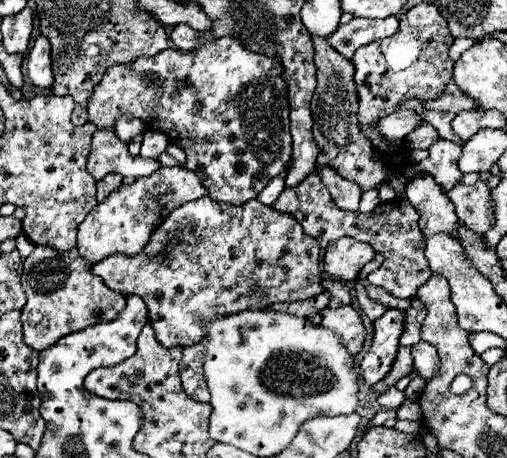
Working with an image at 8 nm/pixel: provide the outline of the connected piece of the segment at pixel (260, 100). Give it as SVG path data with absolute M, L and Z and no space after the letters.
M236 37L214 39L188 53L166 49L154 57L142 57L134 65L110 67L88 101L88 121L98 129L114 127L124 113L142 119L148 129L164 131L170 143L182 147L188 157L186 167L202 179L204 187L210 187L214 201L238 205L254 199L270 179L282 173L292 155L290 105L288 87L282 79L282 63L278 57L250 51Z

